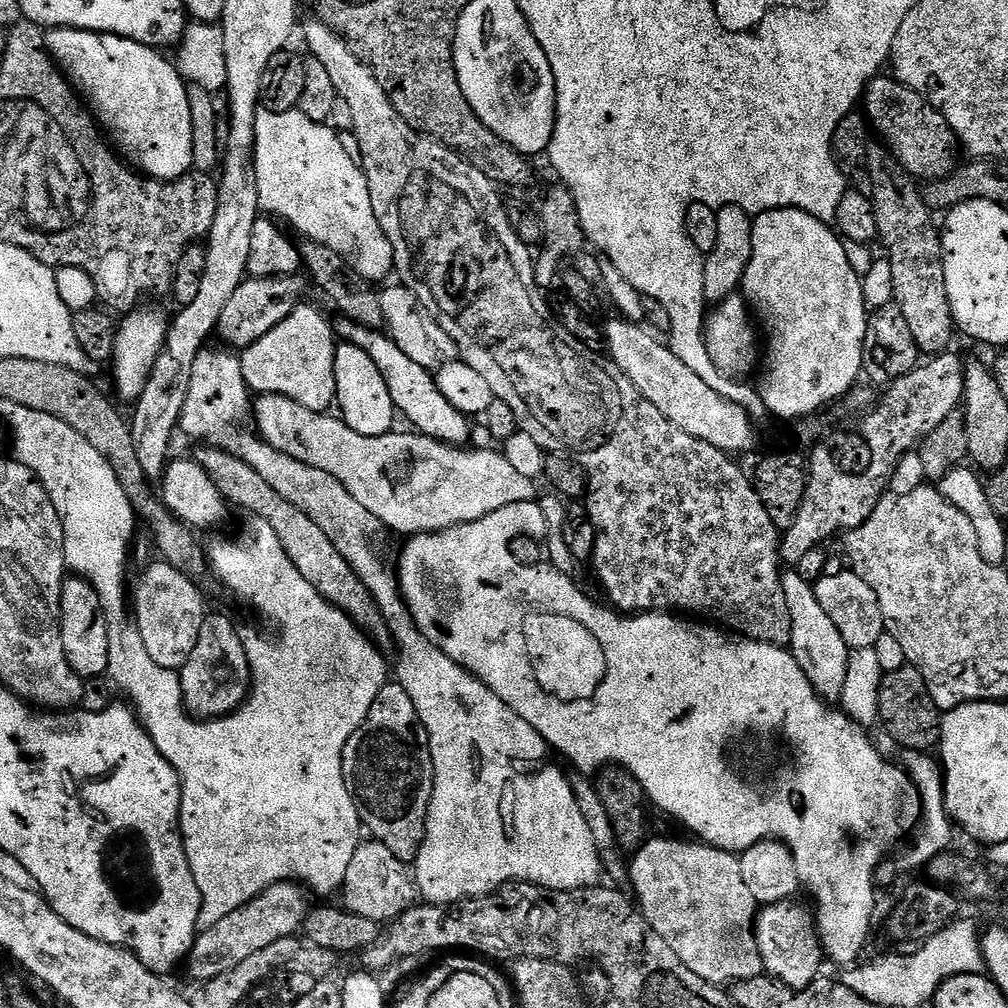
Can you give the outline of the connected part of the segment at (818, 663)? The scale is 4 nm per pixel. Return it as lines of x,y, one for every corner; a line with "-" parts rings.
788,570
781,575
781,582
787,605
790,606
792,657
796,659
798,666
802,666
802,674
810,678
810,686
814,686
814,690
824,701
839,701
846,686
850,653
846,638
842,638
838,626
834,626
834,621
826,615
826,610
822,610
822,605
816,597
815,587
809,581
803,580
796,571

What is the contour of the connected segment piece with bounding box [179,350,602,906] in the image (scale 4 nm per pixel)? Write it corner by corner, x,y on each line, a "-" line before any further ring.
205,350
198,354
196,365
190,378
190,394
186,394
186,406
182,406
179,431
181,433
185,432
188,436
193,436
196,442
207,442
209,445
223,448
230,455
233,455
234,458
241,459
247,466
253,467
258,472
259,477
267,485
272,486
283,498
286,498
287,502
292,502
294,506
298,506
298,509
302,510
326,534
327,538
330,538
330,542
334,544
335,549
342,554
357,576
364,581
366,588
370,590
375,602
377,602
378,608
385,616
394,637
395,647
397,649
400,647
400,657
397,658
396,664
394,660
394,680
395,683
402,686
402,690
406,690
406,694
410,694
410,702
414,702
414,710
418,710
418,718
422,722
422,726
426,726
428,745
432,751
432,765
434,766
434,790
432,791
430,806
428,807
428,821
424,831
424,841
414,865
414,879
419,895
427,903
447,906
449,904
458,904
461,900
487,896
489,892
495,892
497,888
503,888
517,882
536,884
540,888
549,888
559,892
569,892
575,888
591,888
599,885
601,883
600,871
602,872
602,865
598,850
594,846
594,834
590,830
590,826
586,826
586,818
582,818
582,810
578,810
578,802
574,798
571,779
567,775
564,777
548,761
548,756
550,757
548,744
540,737
539,732
534,730
534,726
530,726
530,722
526,722
518,714
514,714
514,710
510,710
510,706
506,706
506,702
502,702
502,698
498,698
498,694
491,692
481,680
476,679
475,676
468,673
462,666
454,663
444,651
438,646
434,646
434,642
430,642
420,633
420,628
411,613
408,612
408,603
400,593
400,577
397,572
398,560
394,552
392,556
392,544
388,541
390,533
384,524
378,522
378,518
374,518
374,514
370,514
370,510
366,510
366,506
361,506
352,497
350,490
346,490
346,486
342,486
342,482
338,482
338,478
334,478
334,474
326,474
326,470
318,470
314,466
306,466
302,462
290,458
290,454
282,454
278,450
274,450
274,446
267,444
249,425
249,429
244,425
244,419
247,416
249,419
250,416
250,389
246,378
242,374
239,355
232,350
223,351
211,352
211,350

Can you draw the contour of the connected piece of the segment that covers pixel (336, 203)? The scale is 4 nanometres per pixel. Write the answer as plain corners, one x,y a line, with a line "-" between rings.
261,110
256,113
254,163
261,213
279,218
289,229
294,228
301,232
305,241
334,250
363,280
377,282
376,280
384,280
388,275
390,277
393,275
396,266
394,250
382,226
378,226
378,218
374,218
374,206
370,206
370,186
364,176
363,167
353,153
352,156
348,153
347,146
340,141
339,134
332,126
314,122
298,110
291,112

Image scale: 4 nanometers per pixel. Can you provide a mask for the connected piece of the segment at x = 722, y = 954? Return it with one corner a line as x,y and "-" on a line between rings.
649,838
644,841
644,845
635,849
633,856
636,857
632,860
632,880
636,886
637,897
635,896
635,899
638,901
640,911
648,919
650,926
654,926
654,930
658,930
658,934
662,934
662,938
666,938
666,942
670,942
670,950
674,950
674,954
678,954
678,958
682,958
686,967
694,970
694,974
698,974
698,978
717,986
731,986
743,980
765,975
762,954
758,950
758,942
756,941
755,926
758,905
754,894
750,894
750,890
746,887
746,878
742,878
739,855
723,852
721,848
713,848
712,845
703,842
691,843
687,844
684,840
655,840
655,838

